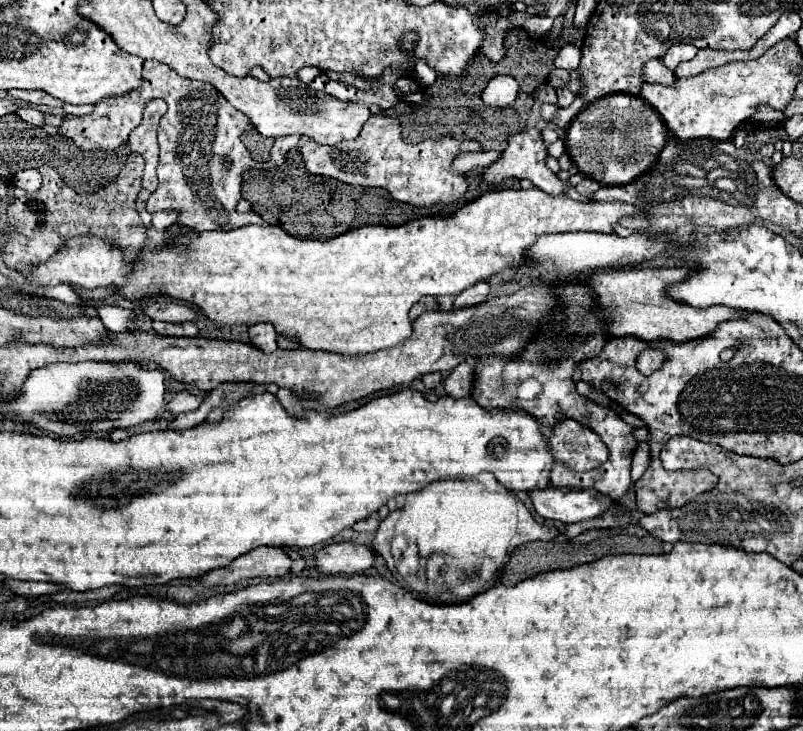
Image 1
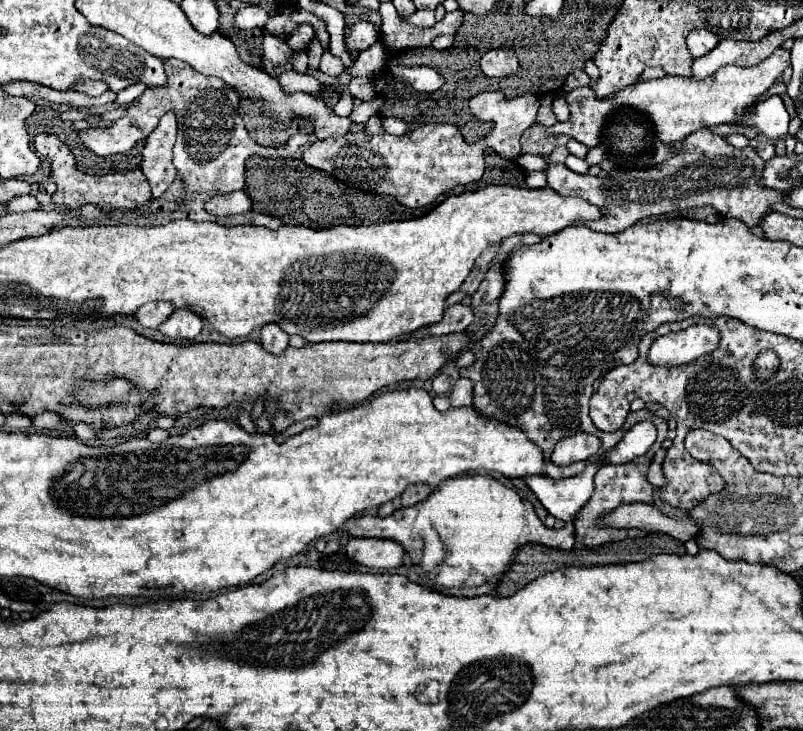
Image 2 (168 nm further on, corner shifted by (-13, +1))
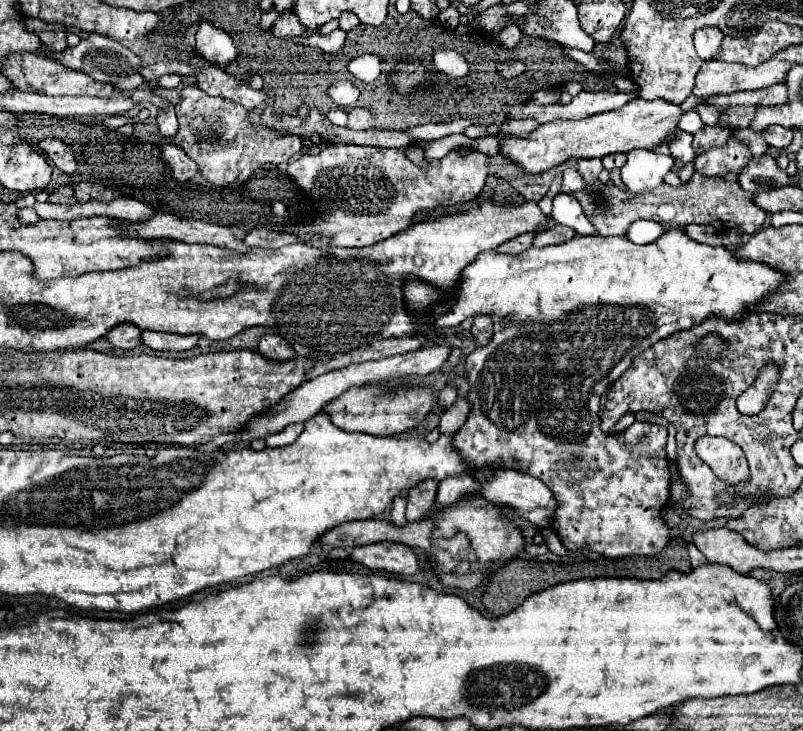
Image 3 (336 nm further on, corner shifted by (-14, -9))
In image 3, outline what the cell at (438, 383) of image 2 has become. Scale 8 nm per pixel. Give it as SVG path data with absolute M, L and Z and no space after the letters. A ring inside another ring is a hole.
M446 385L446 387L438 393L438 407L440 407L440 409L448 409L454 401L456 401L456 391L452 389L452 385Z

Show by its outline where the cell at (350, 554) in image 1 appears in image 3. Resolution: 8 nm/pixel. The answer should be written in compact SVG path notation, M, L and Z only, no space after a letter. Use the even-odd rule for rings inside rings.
M374 543L352 549L352 559L372 571L414 575L420 569L420 559L412 547L402 543Z

